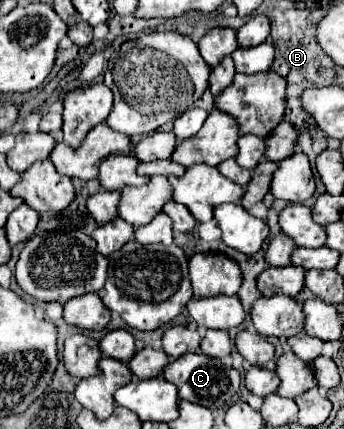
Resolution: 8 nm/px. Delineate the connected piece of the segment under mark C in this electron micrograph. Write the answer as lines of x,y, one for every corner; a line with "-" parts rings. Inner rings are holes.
203,353
181,355
181,359
175,359
163,367
163,377
169,383
177,385
181,399
187,399
191,403
197,403
197,405
203,405
209,409
225,407
231,401
231,397
239,391
239,385
241,385
241,377
231,365
227,365
221,359
207,357

